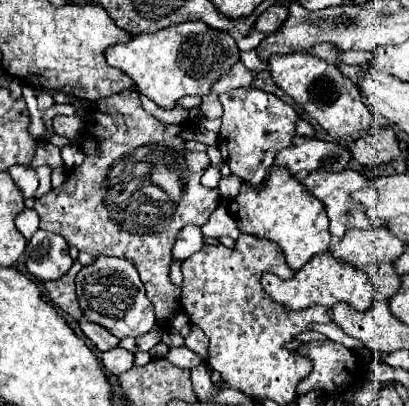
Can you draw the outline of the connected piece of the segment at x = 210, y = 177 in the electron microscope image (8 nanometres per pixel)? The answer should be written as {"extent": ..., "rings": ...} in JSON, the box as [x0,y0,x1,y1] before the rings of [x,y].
{"extent":[201,166,222,188],"rings":[[[209,166],[201,178],[201,183],[207,188],[217,188],[222,175],[220,169]]]}

